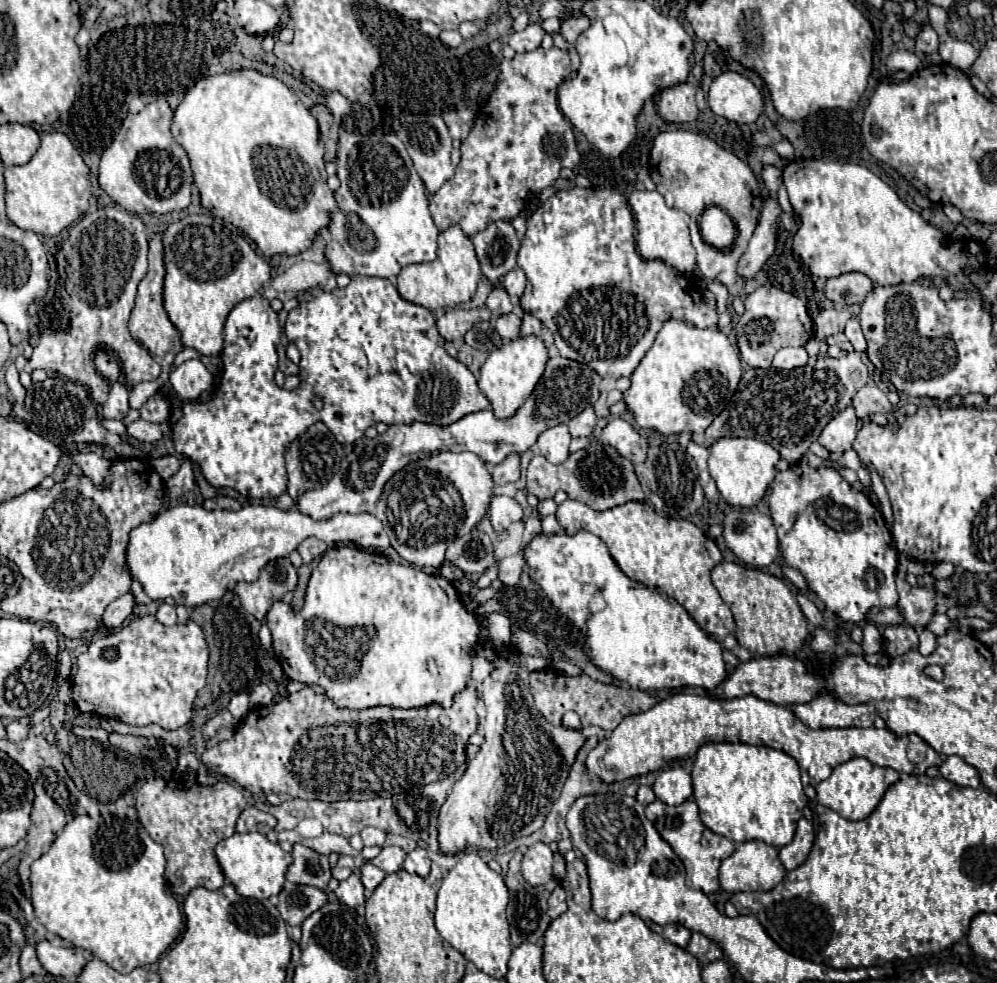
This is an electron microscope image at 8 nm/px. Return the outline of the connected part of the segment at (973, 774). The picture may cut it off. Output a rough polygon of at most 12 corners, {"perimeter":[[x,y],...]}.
{"perimeter":[[947,756],[939,772],[959,786],[981,786],[979,772],[959,756]]}

